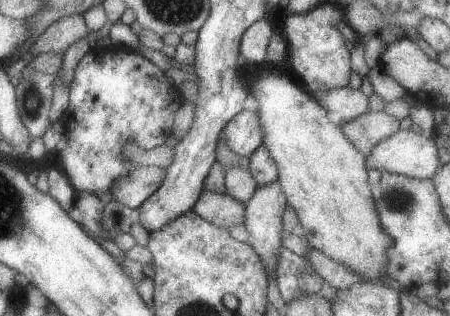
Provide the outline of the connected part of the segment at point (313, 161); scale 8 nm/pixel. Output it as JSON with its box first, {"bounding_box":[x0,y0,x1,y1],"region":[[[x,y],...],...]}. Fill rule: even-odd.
{"bounding_box":[249,66,391,284],"region":[[[268,66],[264,72],[258,72],[249,90],[258,103],[256,112],[265,132],[265,148],[278,164],[281,188],[284,189],[289,206],[297,215],[307,244],[327,258],[349,267],[362,280],[382,284],[378,278],[386,275],[385,253],[391,241],[379,226],[367,180],[365,157],[353,146],[353,142],[344,132],[340,132],[340,126],[328,120],[326,110],[320,108],[308,92],[292,84],[288,74],[270,69]]]}

